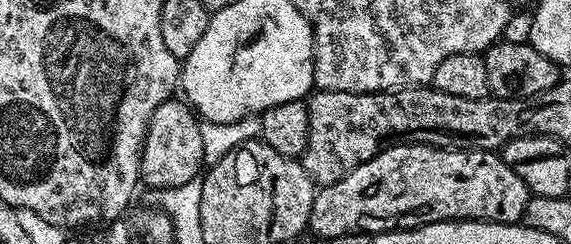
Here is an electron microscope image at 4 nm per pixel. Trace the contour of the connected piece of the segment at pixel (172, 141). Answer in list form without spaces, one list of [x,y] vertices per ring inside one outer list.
[[[171,100],[156,108],[146,130],[146,143],[140,155],[140,178],[143,183],[165,188],[195,181],[204,166],[202,128],[195,113],[182,100]]]

